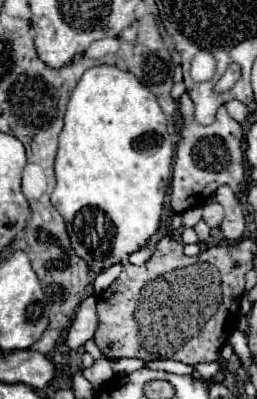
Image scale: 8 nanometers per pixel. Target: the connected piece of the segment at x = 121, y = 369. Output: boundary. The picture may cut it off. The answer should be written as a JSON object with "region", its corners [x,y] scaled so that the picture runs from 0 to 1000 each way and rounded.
{"region":[[[529,897],[428,900],[424,905],[451,940],[498,940],[514,935],[521,925],[545,925],[545,920],[553,920],[553,905]]]}

